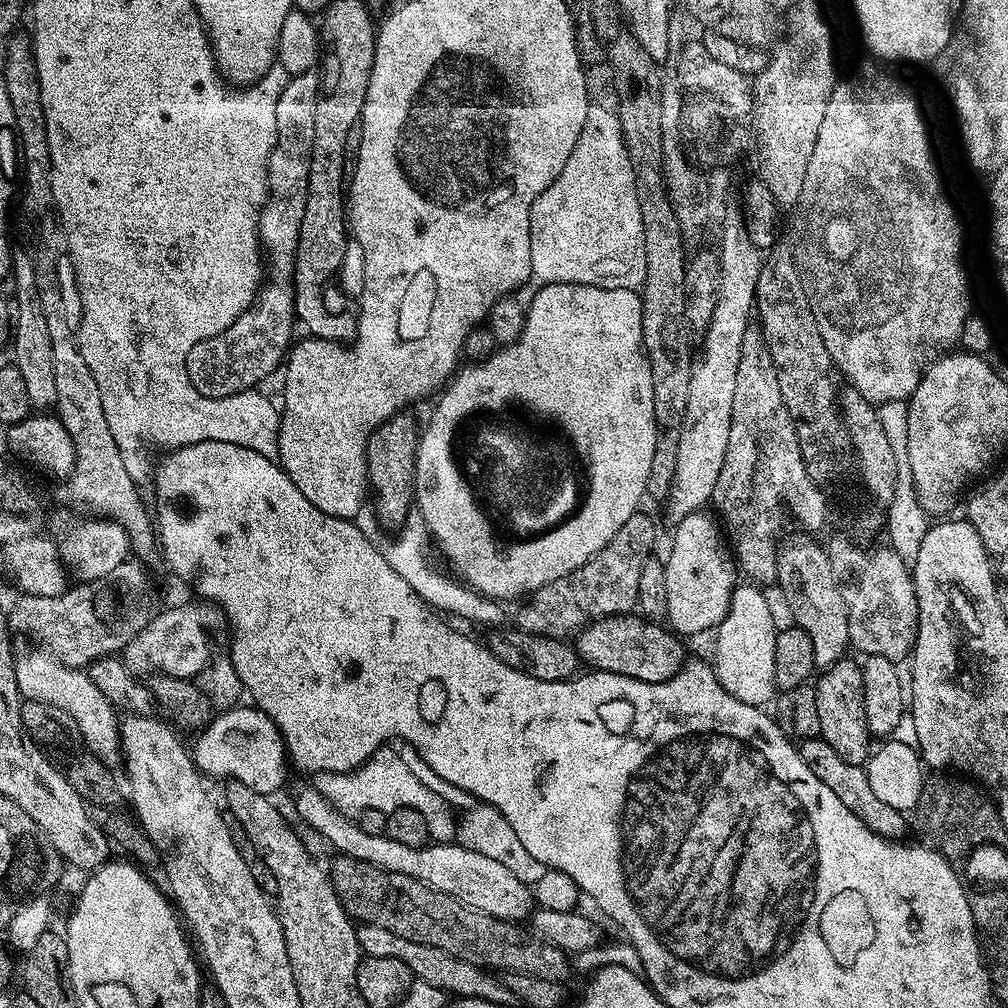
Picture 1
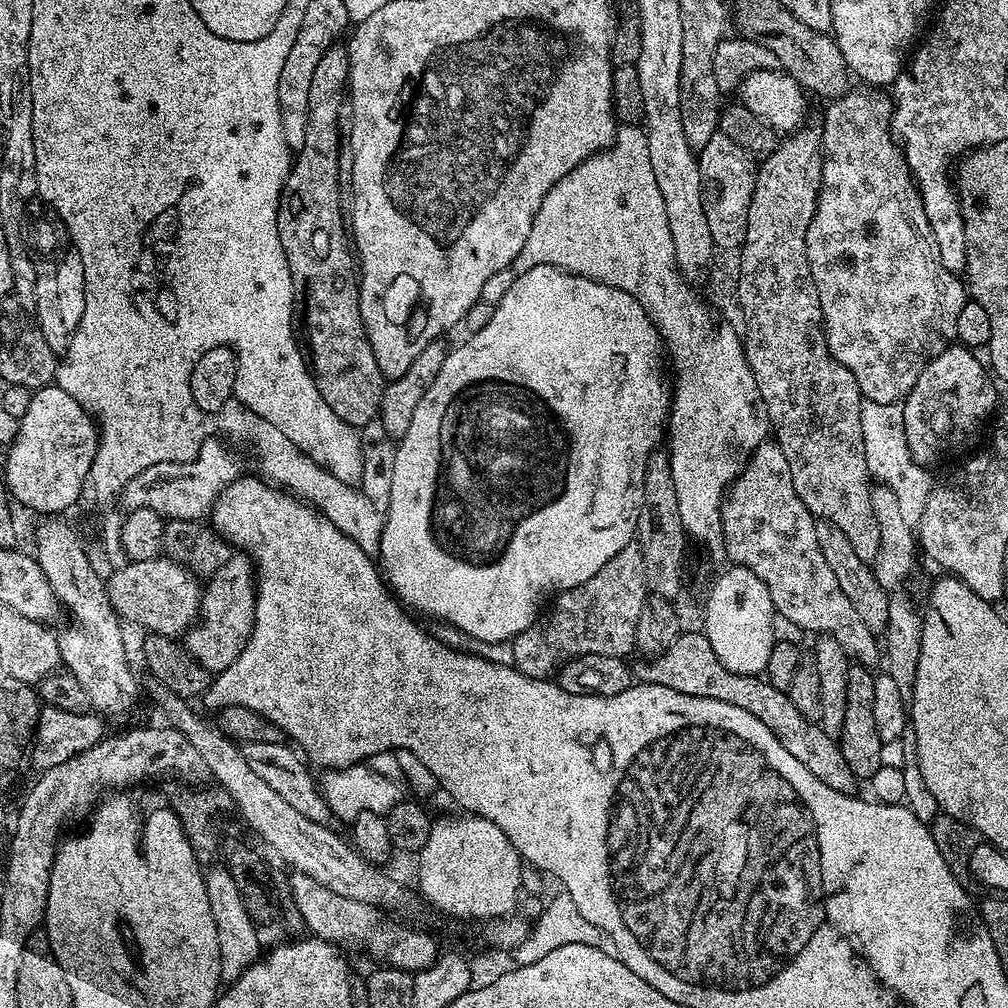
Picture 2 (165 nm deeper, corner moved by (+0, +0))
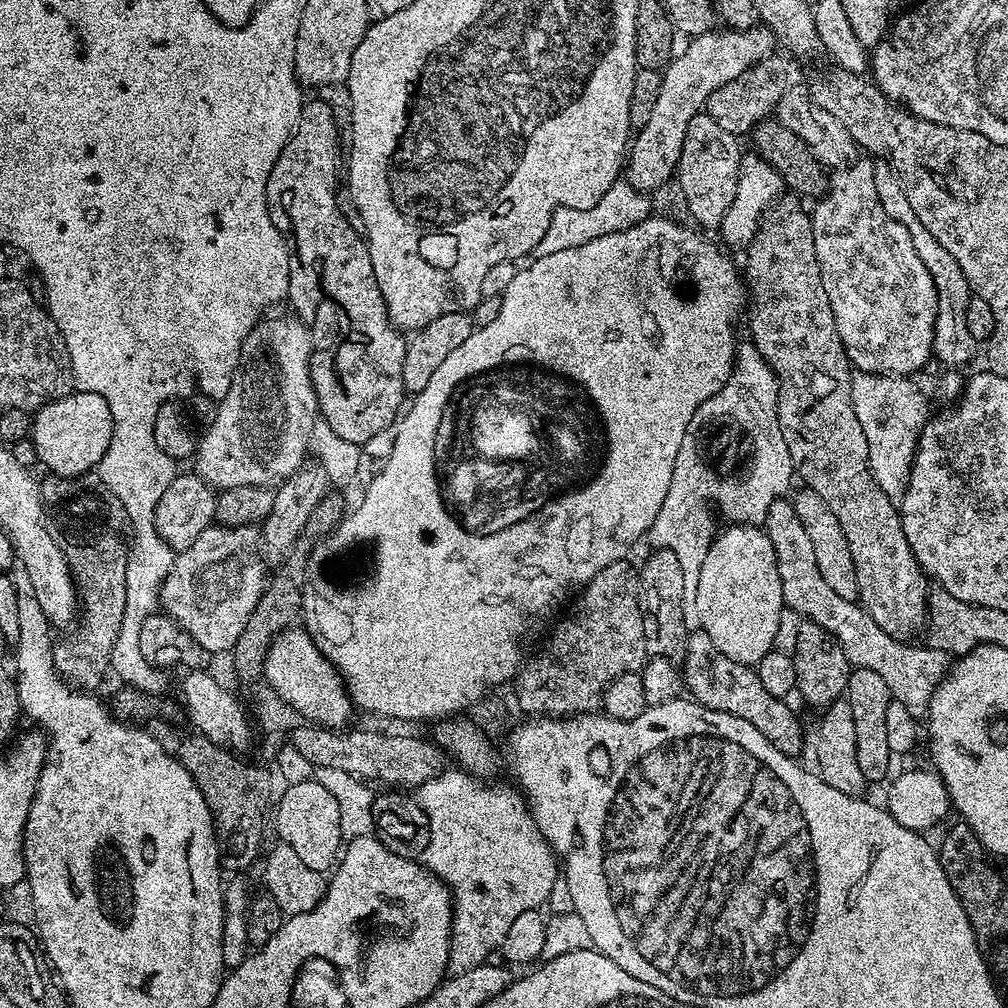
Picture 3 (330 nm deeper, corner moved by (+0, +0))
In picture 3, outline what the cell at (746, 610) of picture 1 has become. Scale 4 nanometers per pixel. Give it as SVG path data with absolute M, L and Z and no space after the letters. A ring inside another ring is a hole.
M728 526L723 529L713 540L710 550L706 554L705 560L702 562L702 570L694 578L696 584L696 612L700 615L699 627L706 634L710 634L710 642L714 642L714 646L722 654L726 654L726 658L734 658L734 662L754 666L758 661L766 655L767 652L773 651L776 643L776 635L778 634L778 626L782 622L782 613L785 611L786 605L784 595L782 594L782 582L778 574L778 566L776 565L776 551L770 542L768 533L760 526Z

